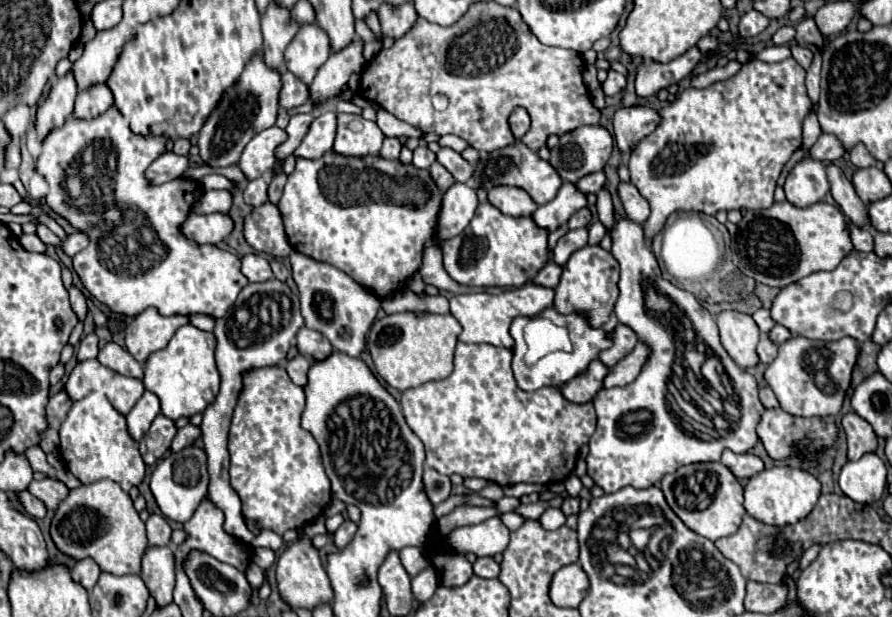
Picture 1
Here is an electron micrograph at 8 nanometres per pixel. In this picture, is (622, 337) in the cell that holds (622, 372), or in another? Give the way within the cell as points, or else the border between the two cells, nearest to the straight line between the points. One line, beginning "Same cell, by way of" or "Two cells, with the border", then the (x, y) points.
Two cells, with the border (608, 368), (617, 365), (619, 361), (627, 357), (641, 339)

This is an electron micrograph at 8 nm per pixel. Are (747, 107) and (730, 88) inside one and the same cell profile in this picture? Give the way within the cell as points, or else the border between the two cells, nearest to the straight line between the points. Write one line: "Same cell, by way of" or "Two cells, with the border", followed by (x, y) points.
Same cell, by way of (745, 90)

